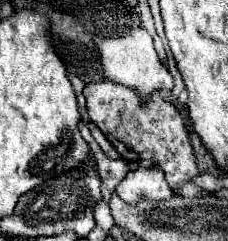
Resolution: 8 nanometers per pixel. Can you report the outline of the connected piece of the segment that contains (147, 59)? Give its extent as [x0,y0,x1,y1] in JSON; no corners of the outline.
[95,28,173,100]

